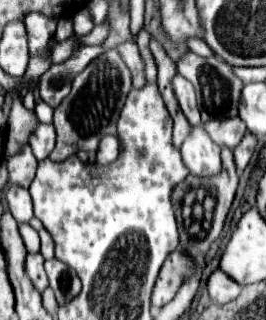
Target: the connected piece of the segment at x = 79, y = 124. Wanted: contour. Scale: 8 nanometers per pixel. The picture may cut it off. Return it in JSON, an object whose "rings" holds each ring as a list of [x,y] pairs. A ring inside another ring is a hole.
{"rings":[[[116,49],[104,51],[94,63],[90,63],[82,73],[72,81],[72,91],[64,101],[54,109],[54,127],[56,127],[56,147],[50,153],[52,161],[64,161],[76,151],[80,151],[80,143],[88,143],[88,139],[102,139],[104,135],[116,135],[116,121],[124,107],[126,95],[130,93],[132,81],[130,71],[122,63]]]}

